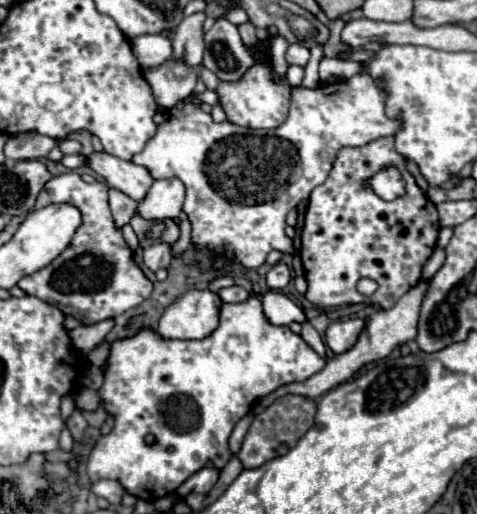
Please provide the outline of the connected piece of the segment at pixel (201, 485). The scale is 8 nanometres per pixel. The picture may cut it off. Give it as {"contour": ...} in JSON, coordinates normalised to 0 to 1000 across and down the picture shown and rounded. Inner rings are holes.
{"contour":[[[423,911],[411,922],[403,922],[369,957],[373,957],[377,969],[386,969],[398,957],[432,961],[432,957],[440,957],[449,949],[449,942],[457,938],[457,926],[461,926],[457,911]]]}

